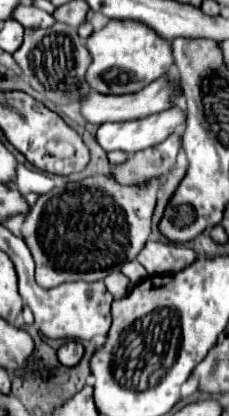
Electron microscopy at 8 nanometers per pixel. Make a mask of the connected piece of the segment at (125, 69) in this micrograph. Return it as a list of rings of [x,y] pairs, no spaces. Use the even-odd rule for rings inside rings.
[[[109,21],[103,29],[93,31],[87,39],[87,49],[93,55],[93,63],[85,75],[87,83],[95,91],[107,95],[137,93],[151,81],[169,73],[173,67],[171,43],[155,37],[155,33],[151,33],[145,25],[139,25],[139,21]]]

